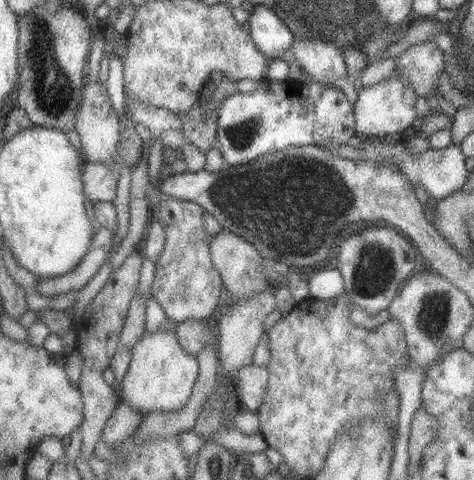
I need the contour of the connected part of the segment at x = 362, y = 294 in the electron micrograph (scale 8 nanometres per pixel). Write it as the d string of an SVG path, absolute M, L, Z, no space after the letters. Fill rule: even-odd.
M375 224L375 227L367 227L343 239L339 245L339 253L331 259L337 259L337 263L332 266L342 277L343 292L347 295L347 299L365 310L365 313L375 314L386 309L389 302L395 297L397 289L414 273L415 253L414 246L399 231L391 226Z

